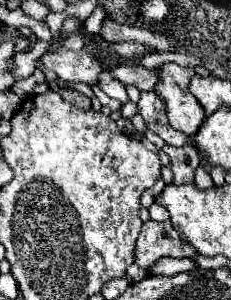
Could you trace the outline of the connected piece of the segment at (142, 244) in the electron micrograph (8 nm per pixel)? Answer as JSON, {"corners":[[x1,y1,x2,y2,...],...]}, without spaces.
{"corners":[[148,220,142,226,140,238,136,242,134,250,134,264,138,264,144,270,150,270,160,258,194,258,198,252,194,246,184,242,180,234,174,230,172,222,154,222]]}

